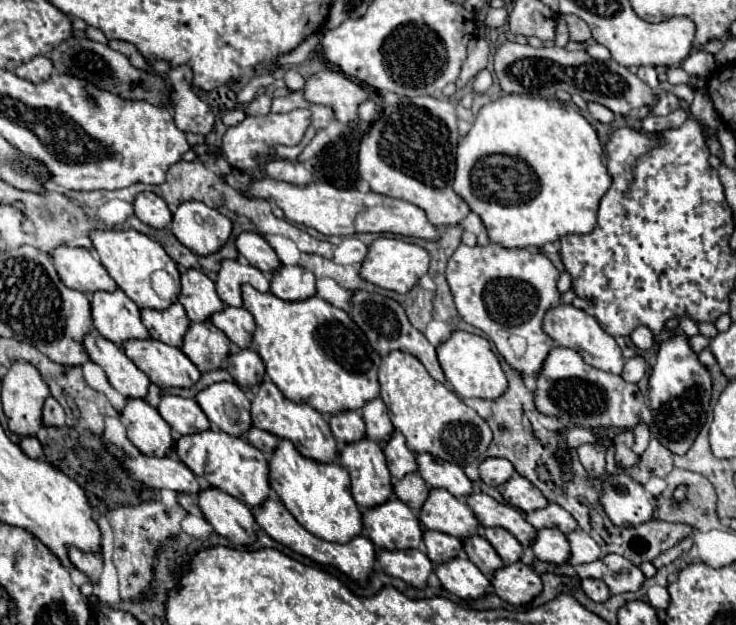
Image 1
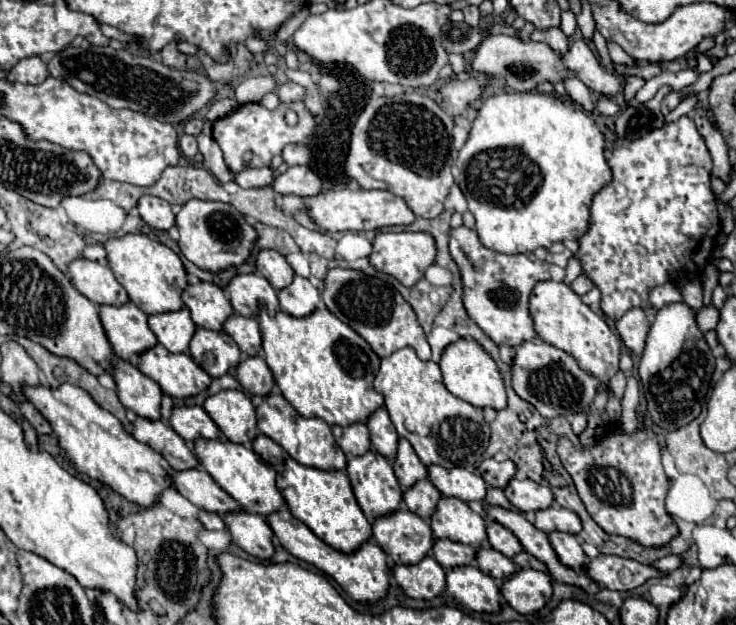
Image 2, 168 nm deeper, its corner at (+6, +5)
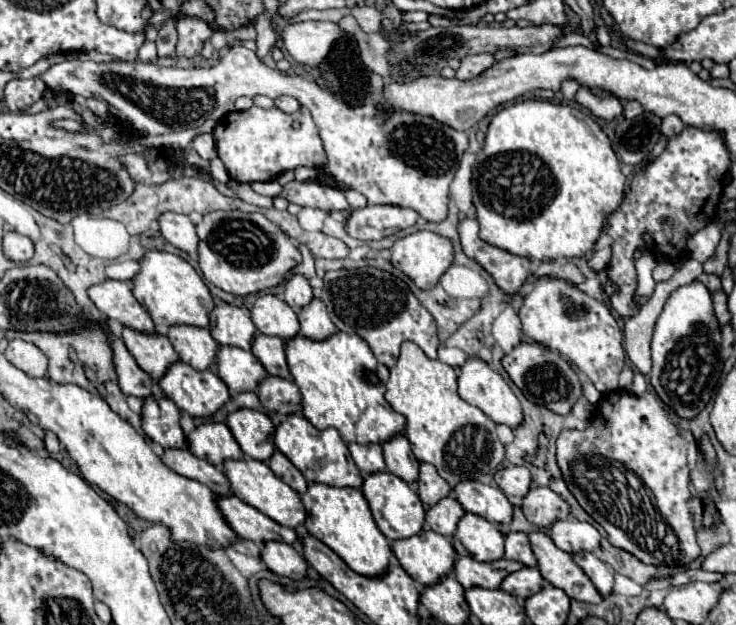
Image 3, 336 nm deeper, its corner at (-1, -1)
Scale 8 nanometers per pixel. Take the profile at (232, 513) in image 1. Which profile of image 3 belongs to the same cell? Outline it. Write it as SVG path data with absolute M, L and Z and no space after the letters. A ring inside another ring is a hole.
M277 540L263 542L261 560L271 572L293 578L293 580L303 578L307 572L305 558L299 554L297 548L293 548L291 544L285 544L285 542L277 542Z

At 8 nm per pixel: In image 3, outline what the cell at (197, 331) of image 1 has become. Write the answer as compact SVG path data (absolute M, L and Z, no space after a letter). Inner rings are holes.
M235 346L217 348L215 372L231 392L255 390L257 382L267 374L261 362L251 352Z

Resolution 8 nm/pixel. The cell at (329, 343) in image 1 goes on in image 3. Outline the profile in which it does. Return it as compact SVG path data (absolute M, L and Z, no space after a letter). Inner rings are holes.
M335 332L325 340L311 340L307 336L297 334L297 336L285 340L285 354L287 354L289 372L301 392L301 412L315 428L319 428L319 430L335 428L347 444L349 442L381 444L381 442L389 440L393 434L405 432L405 416L395 412L389 406L389 402L383 398L389 370L385 364L375 360L373 352L369 350L369 346L363 338L359 338L355 334L351 336L345 332Z

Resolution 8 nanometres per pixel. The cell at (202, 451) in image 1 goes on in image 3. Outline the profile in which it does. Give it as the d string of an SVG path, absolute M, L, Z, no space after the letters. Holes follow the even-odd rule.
M243 458L243 460L225 460L223 462L223 472L227 476L227 480L231 482L231 490L233 494L243 500L245 504L257 508L259 512L267 514L269 518L273 518L275 522L281 522L281 526L289 526L289 528L297 528L299 524L305 522L307 514L305 508L301 504L299 494L287 486L281 478L277 478L271 468L261 462L261 460L253 460L253 458Z

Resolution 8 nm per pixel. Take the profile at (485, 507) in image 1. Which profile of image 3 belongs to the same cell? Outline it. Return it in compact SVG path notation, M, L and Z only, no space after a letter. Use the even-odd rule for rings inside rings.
M541 530L531 532L529 542L537 558L537 568L547 582L565 590L569 598L589 602L589 604L601 602L603 596L597 592L589 576L573 562L571 554L557 548L545 532Z

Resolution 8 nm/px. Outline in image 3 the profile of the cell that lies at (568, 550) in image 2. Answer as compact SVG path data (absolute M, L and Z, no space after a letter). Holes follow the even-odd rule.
M575 552L573 560L585 570L585 574L591 578L595 588L603 594L609 596L613 590L613 570L599 558L595 558L591 552Z

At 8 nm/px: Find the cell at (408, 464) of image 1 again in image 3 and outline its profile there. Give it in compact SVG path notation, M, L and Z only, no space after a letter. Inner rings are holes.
M421 462L419 464L419 478L417 478L417 496L423 504L439 502L441 498L451 494L451 486L437 474L433 464Z

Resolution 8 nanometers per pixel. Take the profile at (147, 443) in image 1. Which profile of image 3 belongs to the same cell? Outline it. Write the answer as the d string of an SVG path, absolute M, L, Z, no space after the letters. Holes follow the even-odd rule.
M165 448L161 462L169 466L171 470L175 470L177 474L193 478L209 486L215 494L231 494L229 480L225 478L221 468L215 468L213 464L209 464L203 458L197 458L195 454L191 454L185 448Z

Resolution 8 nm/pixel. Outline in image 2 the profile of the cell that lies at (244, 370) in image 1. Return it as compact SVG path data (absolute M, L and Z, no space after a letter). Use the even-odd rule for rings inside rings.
M260 356L242 360L236 368L236 378L242 388L254 396L268 396L276 386L270 368L266 368L266 360Z

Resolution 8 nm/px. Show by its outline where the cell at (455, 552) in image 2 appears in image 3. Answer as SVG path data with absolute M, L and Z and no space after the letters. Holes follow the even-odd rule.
M457 558L453 574L457 582L465 586L485 586L491 588L501 584L501 578L513 570L521 570L523 564L517 560L493 560L493 562L477 562L473 558Z

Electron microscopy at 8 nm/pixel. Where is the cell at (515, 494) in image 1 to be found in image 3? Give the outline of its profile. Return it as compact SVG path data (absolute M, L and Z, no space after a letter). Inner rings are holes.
M547 486L531 488L523 498L521 510L525 518L539 528L549 528L553 522L569 516L569 504Z

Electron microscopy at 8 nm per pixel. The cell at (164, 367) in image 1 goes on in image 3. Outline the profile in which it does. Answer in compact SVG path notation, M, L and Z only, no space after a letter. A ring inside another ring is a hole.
M181 360L167 368L159 386L189 416L211 416L229 400L229 390L217 374L199 372Z

